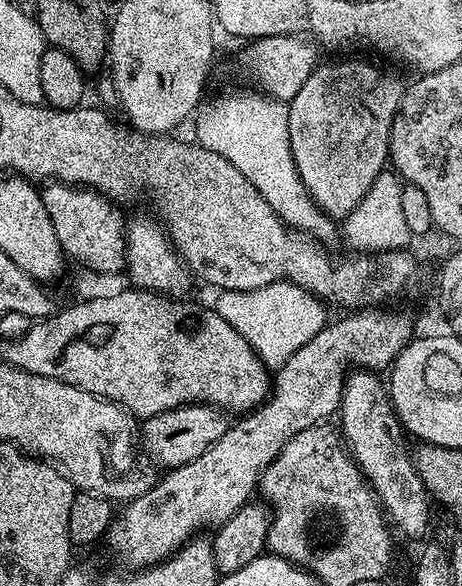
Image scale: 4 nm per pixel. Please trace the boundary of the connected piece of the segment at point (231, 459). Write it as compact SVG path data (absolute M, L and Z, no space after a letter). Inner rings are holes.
M367 308L357 312L347 313L346 318L339 322L331 321L304 344L298 352L276 370L272 378L272 393L267 401L257 409L243 413L238 423L231 425L204 452L204 456L196 456L196 460L188 460L188 464L176 466L164 478L159 477L144 496L133 498L117 511L114 522L106 532L105 545L110 545L114 554L122 554L122 558L130 568L145 568L157 566L165 562L175 552L182 549L195 536L201 535L202 530L209 531L226 522L242 506L251 501L250 498L259 489L262 473L272 464L276 456L288 444L292 436L304 432L308 428L325 423L326 418L334 418L342 405L342 390L345 388L347 375L352 368L365 368L367 371L381 372L394 365L396 356L409 344L414 337L414 323L411 315L401 314L394 308Z

